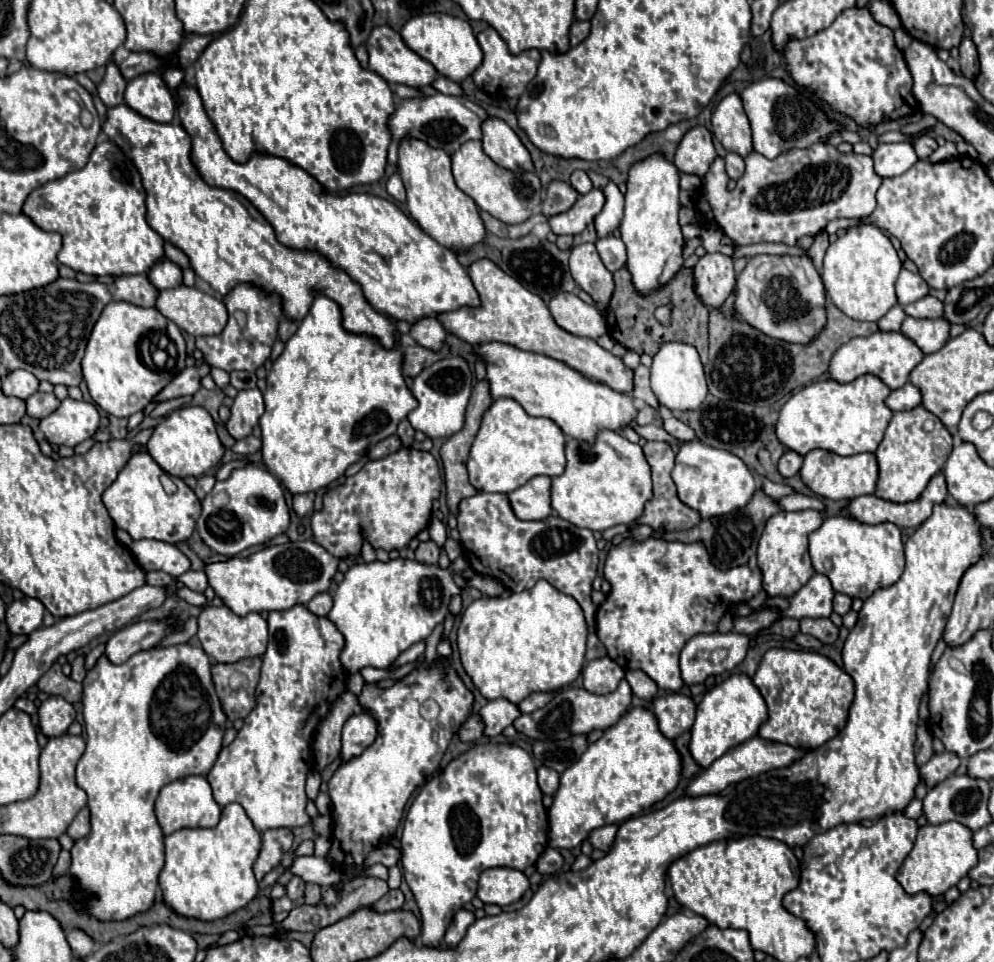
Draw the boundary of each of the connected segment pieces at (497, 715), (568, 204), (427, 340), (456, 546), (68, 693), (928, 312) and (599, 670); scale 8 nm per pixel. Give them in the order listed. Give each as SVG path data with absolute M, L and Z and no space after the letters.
M495 699L489 701L485 707L481 707L479 715L485 721L485 735L487 737L497 737L503 733L505 727L509 727L519 715L519 707L507 699Z
M553 181L547 189L545 201L541 205L541 213L545 217L553 217L559 213L565 213L567 209L573 207L573 203L577 201L577 193L575 189L571 189L569 183L561 183L561 181Z
M425 317L423 321L415 323L411 327L411 333L409 333L421 347L425 349L431 349L431 351L439 351L447 339L447 331L443 329L443 325L433 319L433 317Z
M450 537L447 538L444 544L444 549L450 561L456 560L459 556L463 554L461 544Z
M55 663L37 683L37 687L49 695L59 695L63 699L67 699L69 703L77 703L81 701L81 685L75 683L73 679L65 677L61 671L61 665Z
M931 295L915 301L915 303L909 303L903 307L903 311L909 315L909 317L919 317L919 319L937 319L943 315L943 303Z
M609 657L589 661L583 669L583 687L595 695L607 695L617 689L625 671Z

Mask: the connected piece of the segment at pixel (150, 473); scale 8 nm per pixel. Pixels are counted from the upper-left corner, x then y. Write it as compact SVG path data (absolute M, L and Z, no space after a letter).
M135 453L127 465L121 469L115 483L103 493L103 503L115 521L115 527L127 531L131 539L155 539L171 545L183 543L191 537L195 529L195 519L199 517L199 499L193 489L179 477L171 477L177 485L177 493L167 495L159 477L163 471L151 459L149 453Z

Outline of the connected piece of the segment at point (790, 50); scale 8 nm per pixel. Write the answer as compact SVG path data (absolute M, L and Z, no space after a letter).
M847 9L831 27L817 35L803 41L789 41L783 59L787 61L791 77L799 85L811 89L863 127L919 111L919 103L911 95L911 73L903 53L895 47L893 31L875 23L867 9Z

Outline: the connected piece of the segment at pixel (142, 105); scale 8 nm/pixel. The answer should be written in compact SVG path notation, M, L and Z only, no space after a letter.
M143 73L131 79L125 89L125 103L157 123L171 123L175 115L175 99L159 73Z

